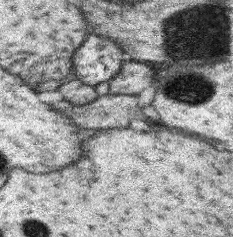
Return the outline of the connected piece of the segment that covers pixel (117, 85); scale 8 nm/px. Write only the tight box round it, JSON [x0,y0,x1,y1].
[107,60,156,95]

